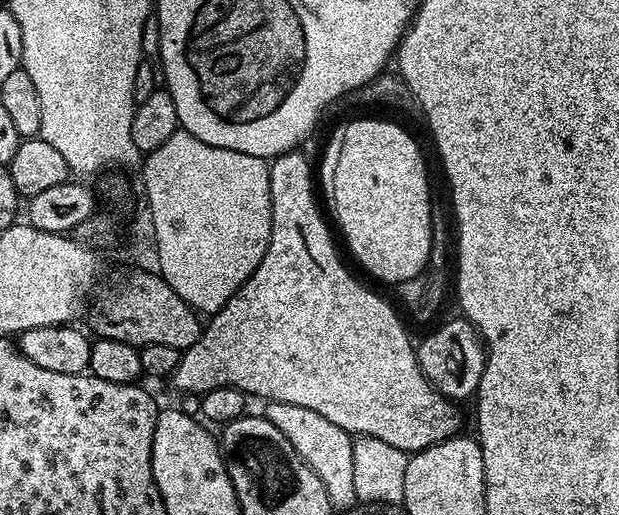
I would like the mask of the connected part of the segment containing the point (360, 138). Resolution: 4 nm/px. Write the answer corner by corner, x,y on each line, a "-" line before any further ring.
355,117
352,123
339,127
331,135
327,143
327,152
323,155
323,183
327,186
327,195
331,198
331,207
335,210
335,219
343,230
343,239
347,242
349,250
355,254
355,259
375,279
384,279
387,283
398,285
407,279
415,279
423,272
431,258
431,183
427,180
427,163
423,160
423,151
419,143
403,127
390,123
387,119
363,119
367,117

